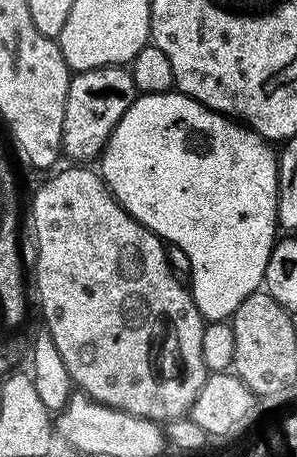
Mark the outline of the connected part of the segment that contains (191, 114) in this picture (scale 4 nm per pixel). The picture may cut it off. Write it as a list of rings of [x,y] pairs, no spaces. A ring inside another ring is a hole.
[[[171,91],[169,93],[143,93],[134,98],[132,107],[120,119],[116,131],[108,139],[106,148],[102,150],[100,158],[100,176],[110,188],[110,194],[119,201],[123,207],[144,227],[161,237],[167,246],[179,249],[186,256],[186,261],[190,264],[190,277],[194,280],[192,292],[194,302],[200,311],[203,322],[226,321],[234,316],[236,307],[248,299],[248,295],[259,292],[263,288],[266,280],[266,268],[270,262],[270,257],[274,254],[276,236],[274,232],[279,232],[278,212],[276,211],[276,195],[278,194],[278,159],[279,154],[272,150],[271,142],[265,137],[254,132],[253,129],[231,119],[223,117],[221,113],[213,113],[208,107],[204,107],[199,101],[193,101],[190,97],[185,97],[183,93]]]

